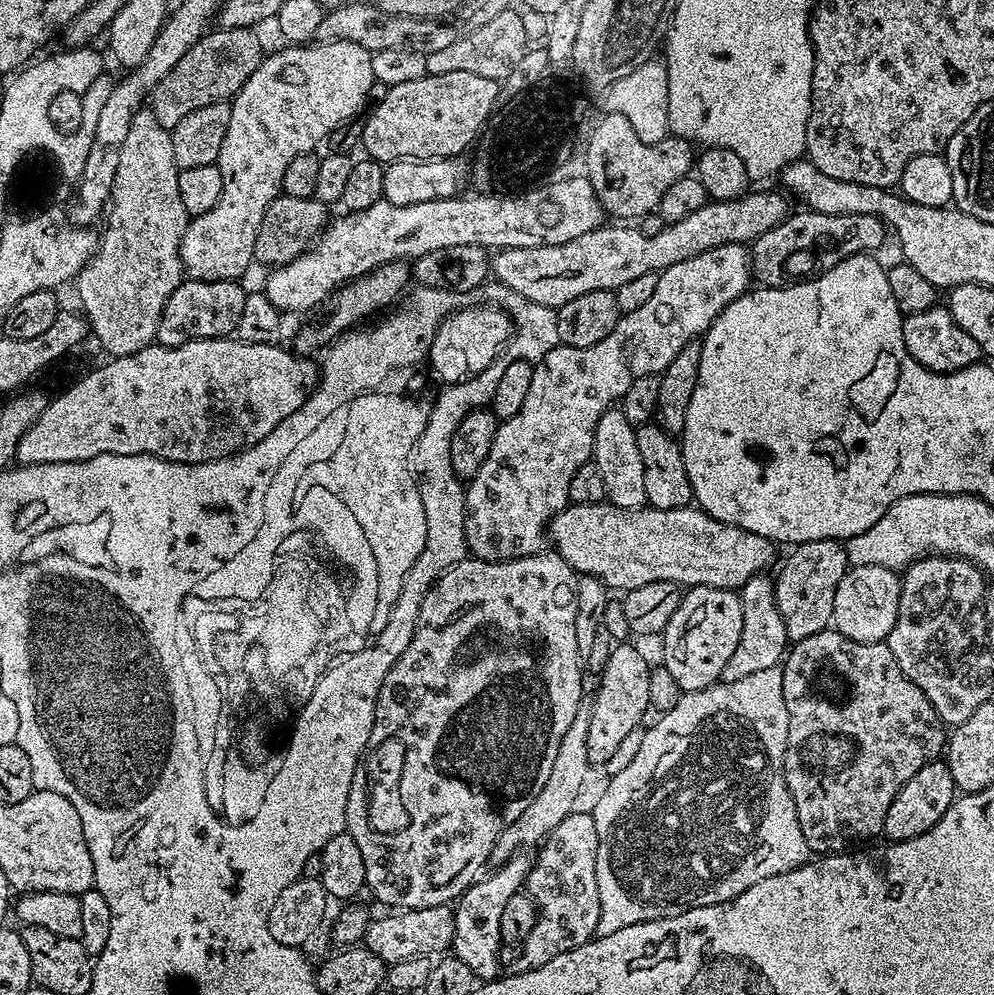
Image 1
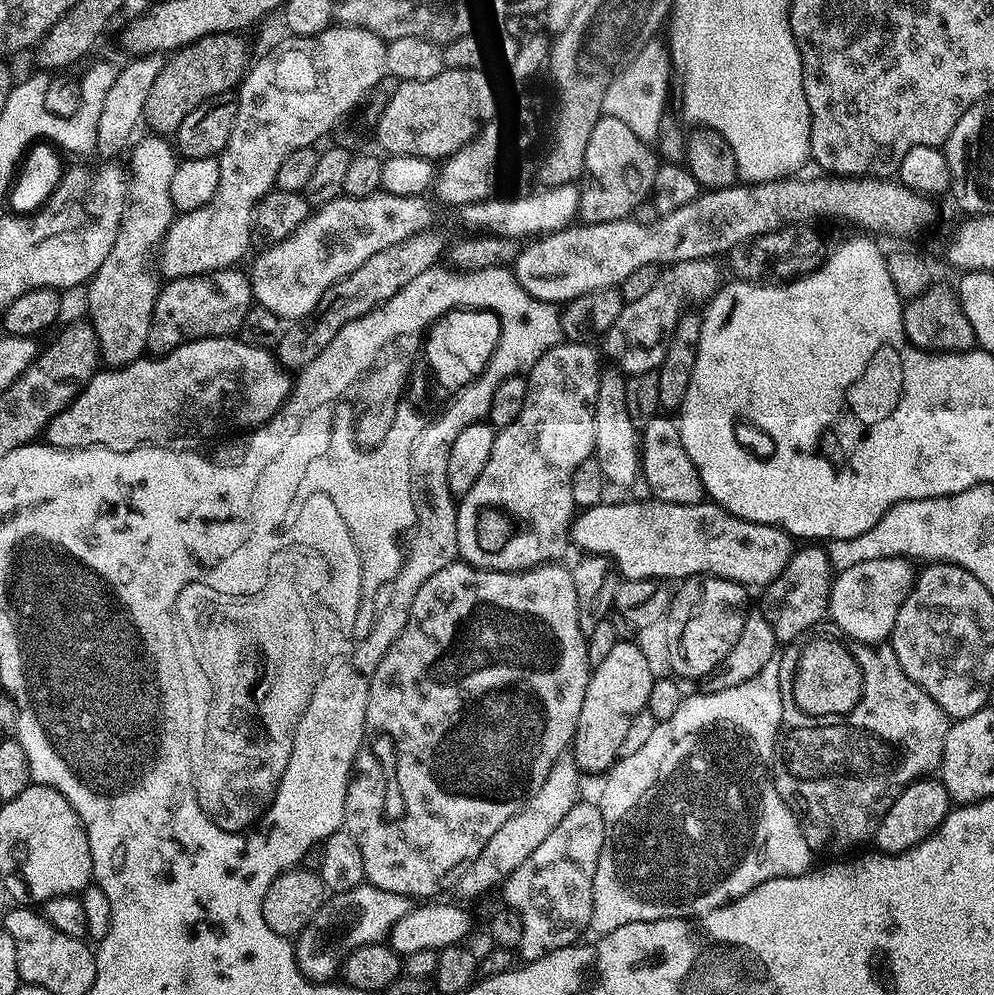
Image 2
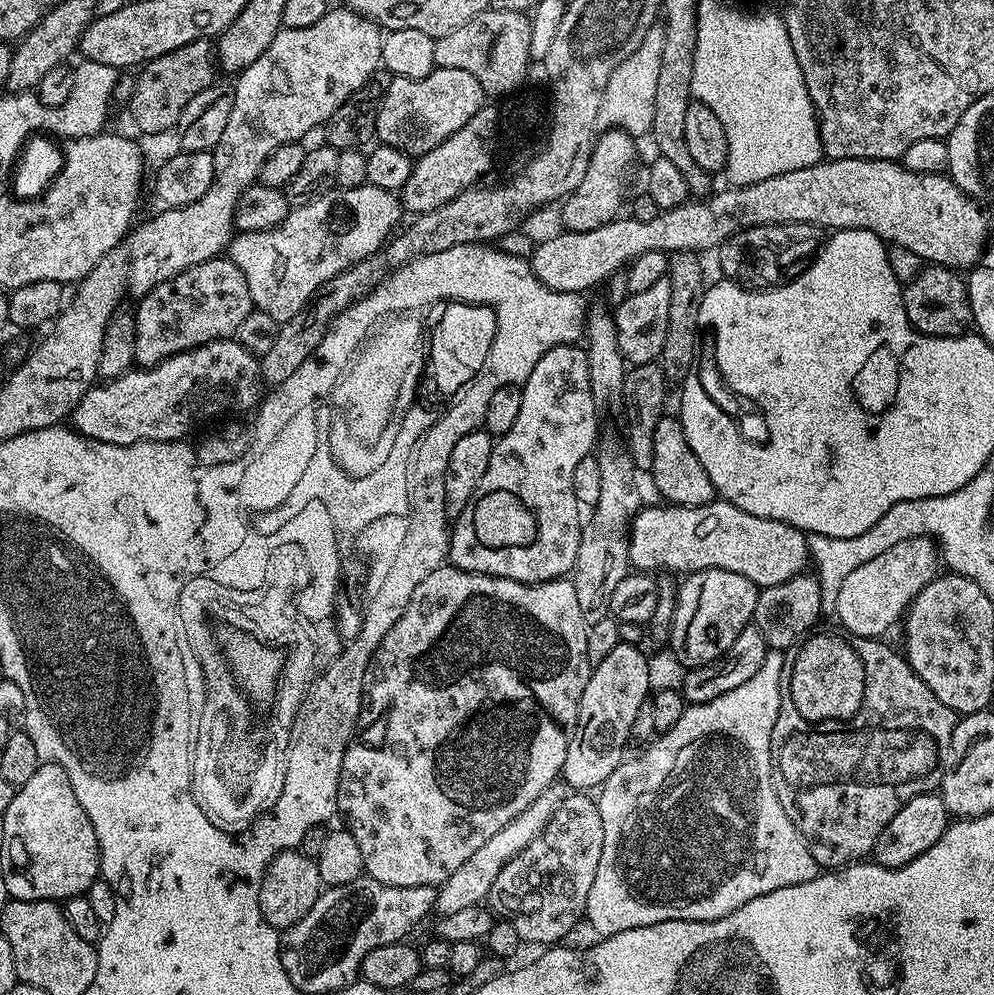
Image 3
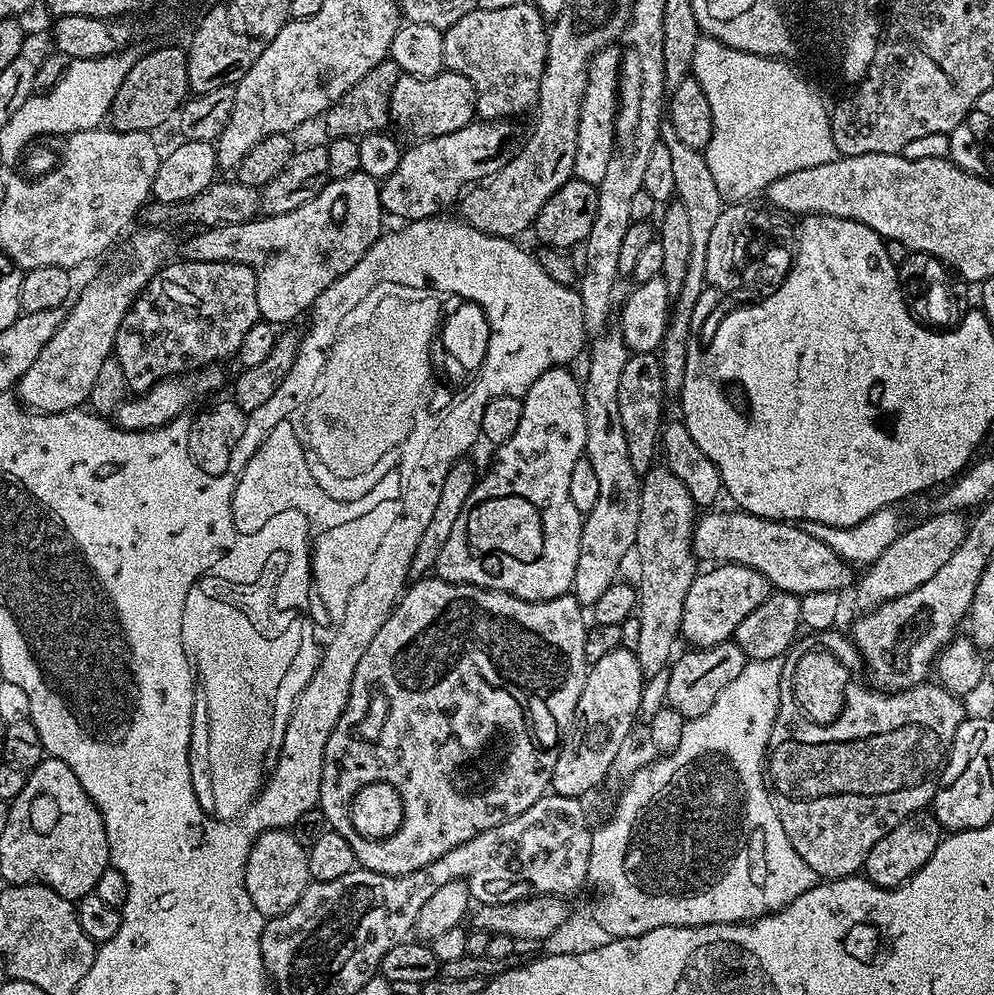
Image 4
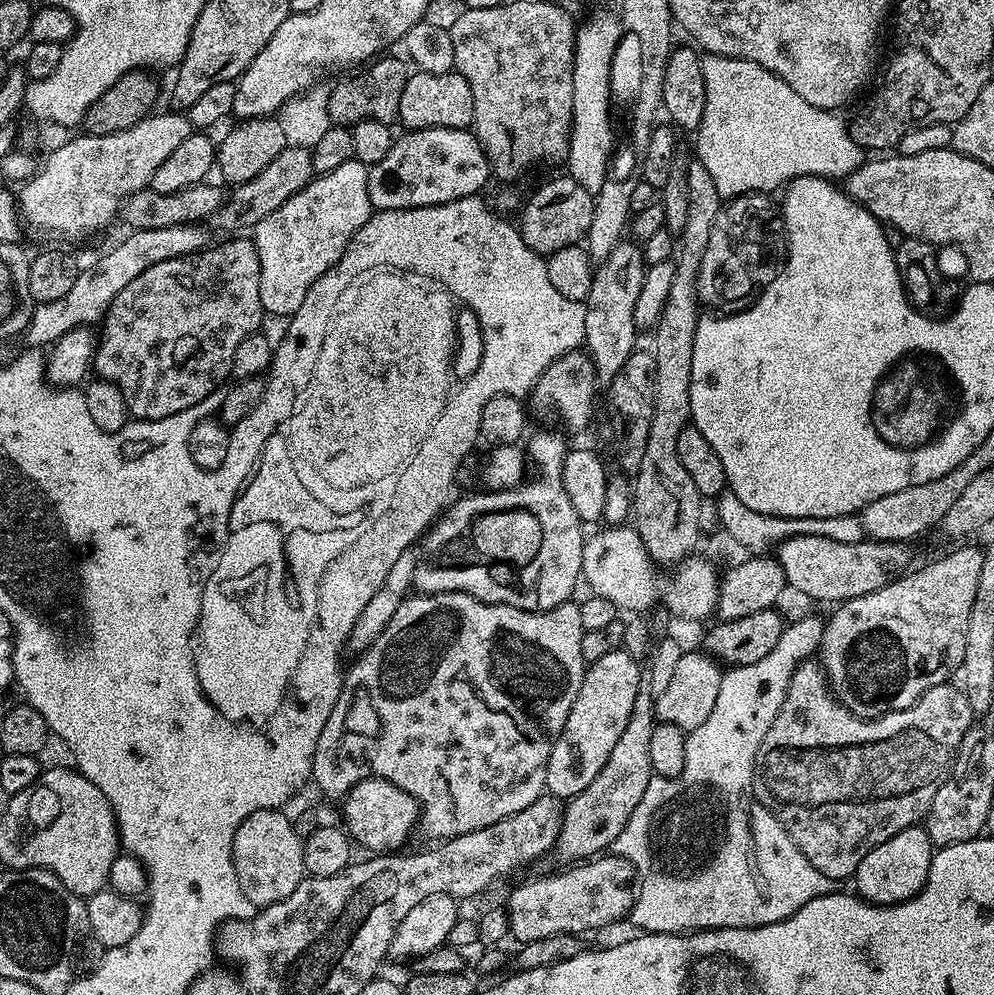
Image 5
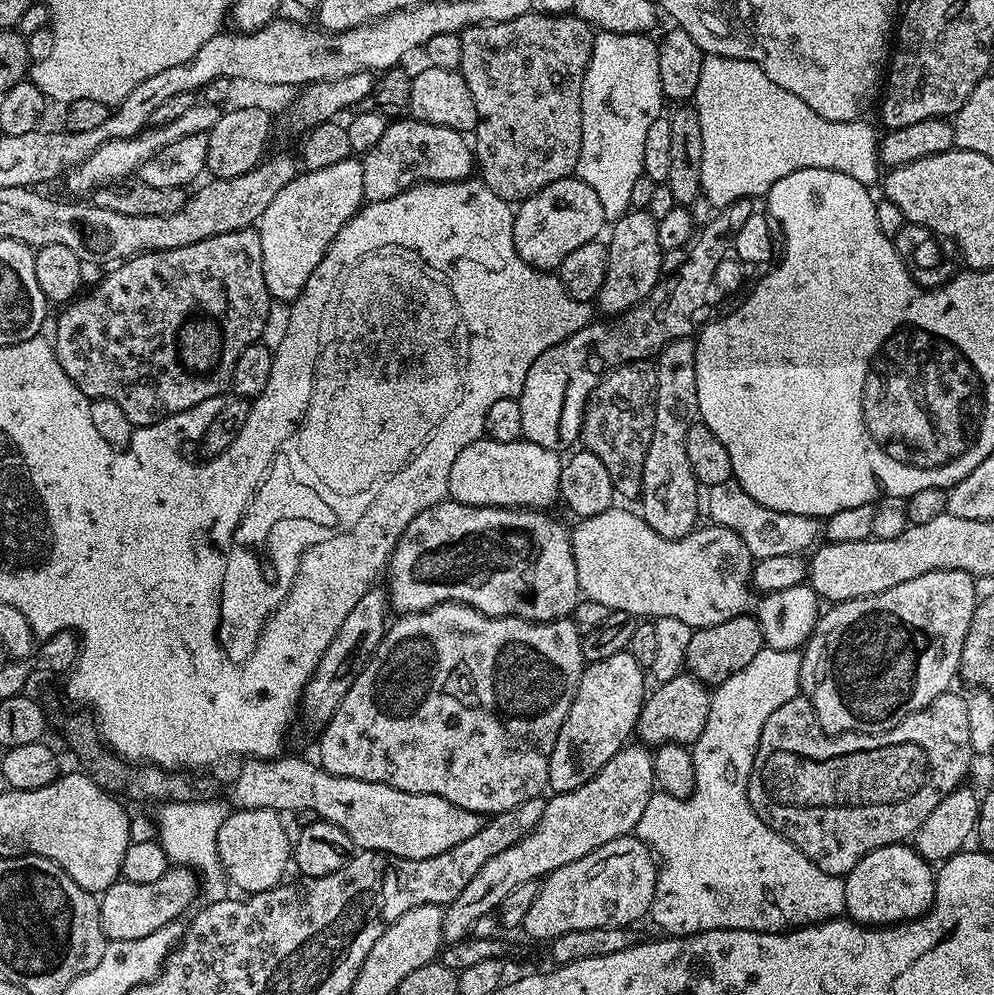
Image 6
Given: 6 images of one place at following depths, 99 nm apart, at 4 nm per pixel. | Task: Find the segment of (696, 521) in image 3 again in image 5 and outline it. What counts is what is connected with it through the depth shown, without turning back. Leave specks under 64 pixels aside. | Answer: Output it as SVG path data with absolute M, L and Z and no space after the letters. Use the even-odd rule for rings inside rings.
M791 536L780 541L778 559L789 589L812 600L843 602L870 594L905 575L909 567L908 548L907 543L899 540L865 538L858 542L838 542L825 536Z

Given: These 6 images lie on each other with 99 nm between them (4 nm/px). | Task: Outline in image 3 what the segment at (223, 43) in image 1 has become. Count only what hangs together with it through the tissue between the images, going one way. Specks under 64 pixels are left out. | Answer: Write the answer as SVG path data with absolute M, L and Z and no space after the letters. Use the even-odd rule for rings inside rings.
M202 39L178 46L178 50L170 54L147 61L139 72L140 77L135 77L132 96L126 102L126 108L137 130L152 136L155 132L171 133L175 129L182 110L186 110L186 102L190 102L190 98L194 98L194 94L202 89L209 88L217 79L218 64L214 59L213 45L207 39Z

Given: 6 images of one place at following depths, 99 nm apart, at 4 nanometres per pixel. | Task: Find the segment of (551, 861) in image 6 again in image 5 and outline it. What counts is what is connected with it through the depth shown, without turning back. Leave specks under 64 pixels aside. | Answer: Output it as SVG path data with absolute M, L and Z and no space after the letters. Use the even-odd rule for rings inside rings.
M641 682L634 698L634 710L630 710L630 722L626 722L626 730L622 730L621 744L610 750L606 766L598 770L598 778L565 803L554 849L555 855L568 860L564 862L584 862L595 858L611 849L618 834L622 834L626 822L630 822L630 814L634 814L634 806L638 806L654 775L650 766L650 734L657 723L651 686L648 682Z

